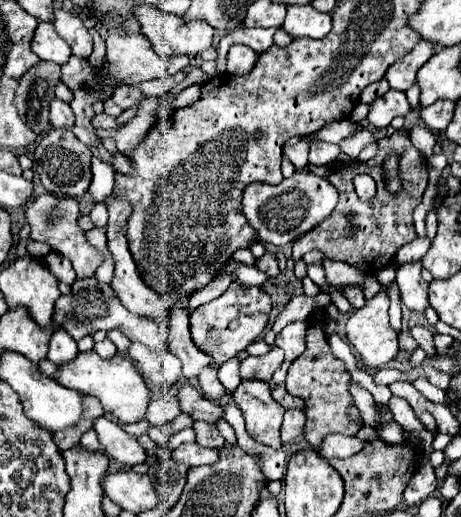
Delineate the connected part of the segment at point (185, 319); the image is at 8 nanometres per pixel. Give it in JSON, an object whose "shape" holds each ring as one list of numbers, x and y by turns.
{"shape":[[179,298,177,302,173,302,173,306,177,308,171,308,171,314,169,314,167,340,169,340,171,352,181,360,182,376,189,380,199,376,199,372,207,366,209,356,201,352,189,336,189,314,185,310,187,300,189,298]]}

